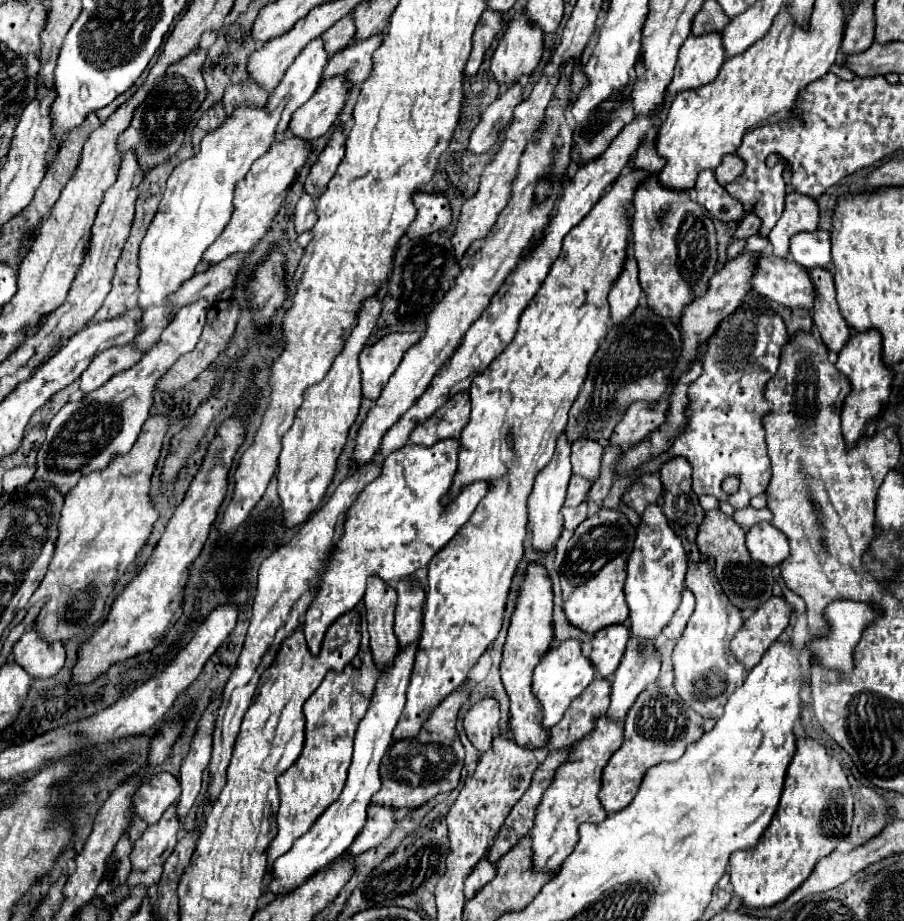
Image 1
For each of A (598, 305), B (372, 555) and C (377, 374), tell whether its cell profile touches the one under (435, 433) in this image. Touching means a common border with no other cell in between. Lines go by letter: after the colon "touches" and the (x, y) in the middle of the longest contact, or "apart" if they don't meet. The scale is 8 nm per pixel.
A: touches (469, 414)
B: touches (433, 443)
C: apart

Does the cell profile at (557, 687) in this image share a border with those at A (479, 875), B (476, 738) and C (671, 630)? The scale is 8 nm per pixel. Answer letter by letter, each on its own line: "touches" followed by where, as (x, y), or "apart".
A: apart
B: apart
C: apart

